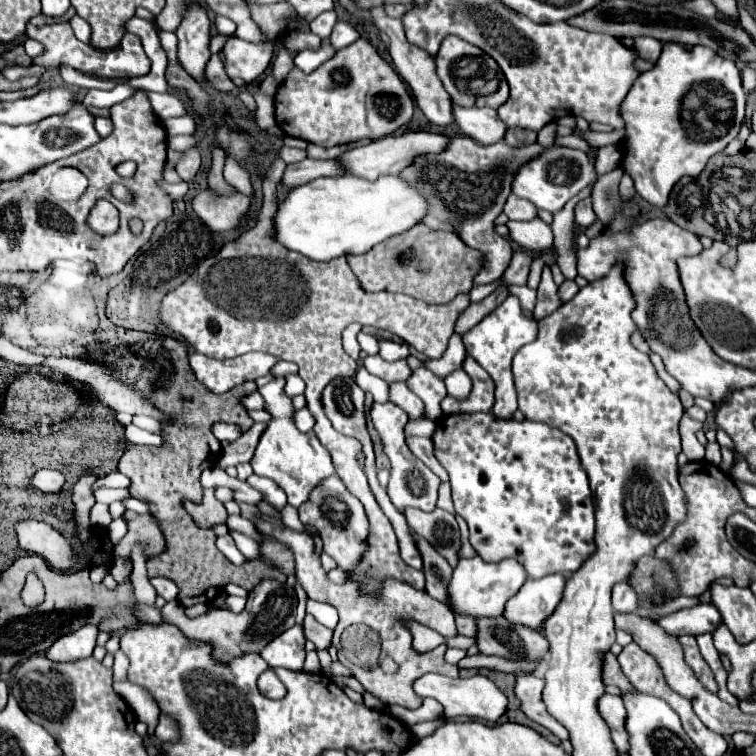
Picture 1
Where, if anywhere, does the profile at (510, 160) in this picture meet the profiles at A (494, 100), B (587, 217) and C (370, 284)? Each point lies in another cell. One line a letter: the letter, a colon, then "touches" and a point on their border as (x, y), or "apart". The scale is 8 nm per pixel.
A: apart
B: apart
C: touches (463, 242)

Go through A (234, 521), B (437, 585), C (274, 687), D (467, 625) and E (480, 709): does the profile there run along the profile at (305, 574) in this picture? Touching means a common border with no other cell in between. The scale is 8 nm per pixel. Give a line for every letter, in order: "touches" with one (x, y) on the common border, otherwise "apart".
A: touches (251, 521)
B: touches (434, 598)
C: apart
D: touches (456, 625)
E: touches (426, 674)

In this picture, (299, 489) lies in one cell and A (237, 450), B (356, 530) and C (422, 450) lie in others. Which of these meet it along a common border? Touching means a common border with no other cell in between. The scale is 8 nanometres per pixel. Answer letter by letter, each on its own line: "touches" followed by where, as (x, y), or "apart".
A: touches (257, 443)
B: touches (314, 488)
C: apart

